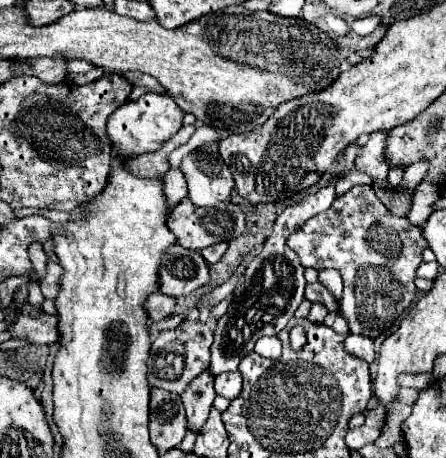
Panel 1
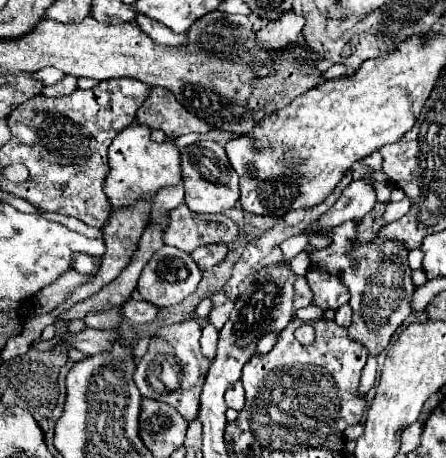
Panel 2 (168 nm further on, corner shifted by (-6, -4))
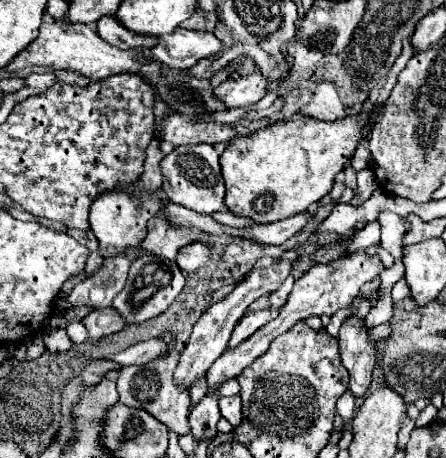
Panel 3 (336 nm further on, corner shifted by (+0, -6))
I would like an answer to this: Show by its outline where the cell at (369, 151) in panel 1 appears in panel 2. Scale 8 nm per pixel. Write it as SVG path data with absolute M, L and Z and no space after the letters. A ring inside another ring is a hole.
M370 170L368 176L354 180L342 192L342 196L336 200L336 204L326 214L320 216L318 230L338 226L346 220L362 220L362 216L366 216L374 208L374 204L378 200L376 200L376 184L372 182L372 174L374 172Z

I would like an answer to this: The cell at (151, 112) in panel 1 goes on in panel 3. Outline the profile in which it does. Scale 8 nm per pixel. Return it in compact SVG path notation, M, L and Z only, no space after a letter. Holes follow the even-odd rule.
M126 190L100 194L90 208L90 230L94 232L100 244L100 256L112 258L116 254L124 254L130 248L136 248L144 240L146 224L158 212L158 208L160 208L158 192L146 196L130 196L126 194Z

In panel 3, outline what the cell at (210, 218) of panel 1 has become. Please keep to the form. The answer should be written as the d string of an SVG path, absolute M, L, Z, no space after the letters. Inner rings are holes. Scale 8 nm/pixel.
M154 216L148 222L148 234L142 242L142 248L152 256L174 260L182 246L198 242L200 238L202 232L196 228L172 228L164 218Z

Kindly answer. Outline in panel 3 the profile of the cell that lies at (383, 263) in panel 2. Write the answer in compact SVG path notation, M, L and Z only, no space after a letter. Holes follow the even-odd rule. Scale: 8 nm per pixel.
M348 318L342 324L338 342L340 342L342 364L350 374L348 390L356 398L364 398L372 382L370 374L376 362L376 352L374 352L376 342L370 342L368 328L364 328L364 322L360 318Z

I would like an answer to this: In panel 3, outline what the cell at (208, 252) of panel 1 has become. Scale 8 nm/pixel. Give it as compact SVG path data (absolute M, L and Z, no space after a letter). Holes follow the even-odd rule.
M194 242L194 244L180 248L180 252L176 256L176 264L182 268L182 272L194 272L194 270L206 266L208 260L210 260L210 250L202 242Z

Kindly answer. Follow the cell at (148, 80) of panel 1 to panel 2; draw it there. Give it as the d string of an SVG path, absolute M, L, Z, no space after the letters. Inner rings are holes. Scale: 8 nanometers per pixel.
M152 86L146 102L138 108L138 122L150 128L160 128L166 136L182 136L188 132L206 132L210 126L194 118L180 102L162 86Z

